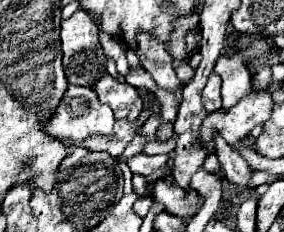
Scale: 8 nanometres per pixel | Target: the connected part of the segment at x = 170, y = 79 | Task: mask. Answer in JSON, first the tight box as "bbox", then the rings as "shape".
{"bbox":[136,32,182,98],"shape":[[[138,32],[138,52],[136,54],[138,54],[140,64],[152,74],[152,78],[156,80],[160,88],[174,90],[176,96],[182,98],[180,80],[174,72],[170,54],[166,52],[166,48],[162,48],[162,44],[158,44],[158,40],[154,40],[154,36],[146,32]]]}

